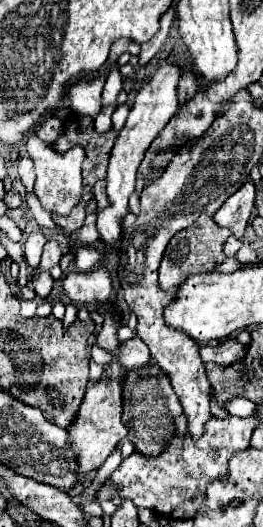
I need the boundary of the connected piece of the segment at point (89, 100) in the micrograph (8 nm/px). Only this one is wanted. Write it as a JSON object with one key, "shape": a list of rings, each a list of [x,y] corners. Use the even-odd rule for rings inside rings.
{"shape":[[[105,75],[93,77],[93,79],[81,79],[77,85],[69,89],[69,99],[71,99],[71,109],[81,111],[79,115],[89,115],[97,117],[101,111],[101,91],[103,91]]]}

